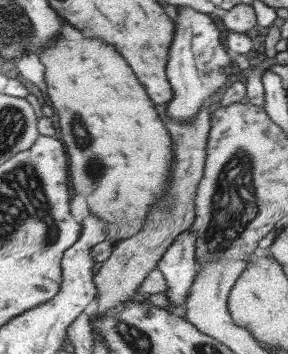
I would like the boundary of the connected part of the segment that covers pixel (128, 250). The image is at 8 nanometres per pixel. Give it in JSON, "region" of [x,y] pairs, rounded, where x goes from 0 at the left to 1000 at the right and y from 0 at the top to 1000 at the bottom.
{"region":[[[733,291],[705,294],[698,319],[663,347],[594,342],[594,333],[583,331],[573,339],[576,359],[604,393],[608,458],[601,458],[597,525],[576,540],[576,551],[528,585],[517,616],[497,636],[497,650],[479,664],[441,672],[403,692],[375,732],[340,754],[326,782],[340,814],[340,870],[313,890],[316,898],[347,895],[382,873],[399,873],[410,862],[462,847],[465,839],[479,845],[472,833],[486,825],[486,811],[510,780],[549,754],[549,743],[608,672],[670,638],[677,610],[688,605],[681,599],[681,551],[688,551],[694,517],[715,489],[719,398],[729,398],[740,342],[733,336]]]}

